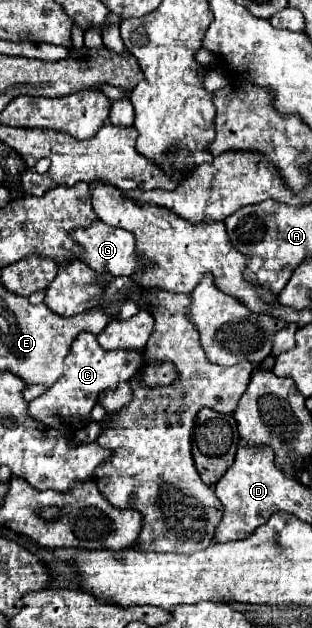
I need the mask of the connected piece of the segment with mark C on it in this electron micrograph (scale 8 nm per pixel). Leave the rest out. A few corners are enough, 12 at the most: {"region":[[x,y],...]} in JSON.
{"region":[[84,331],[32,419],[74,437],[104,391],[138,371],[140,351],[106,351]]}

